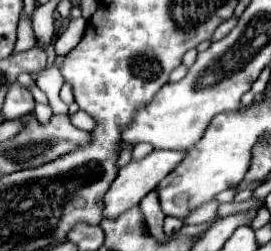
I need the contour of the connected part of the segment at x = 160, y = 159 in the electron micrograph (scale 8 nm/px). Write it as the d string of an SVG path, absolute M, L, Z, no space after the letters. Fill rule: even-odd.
M153 150L141 160L123 166L105 196L105 216L117 216L141 202L183 158L185 150Z

